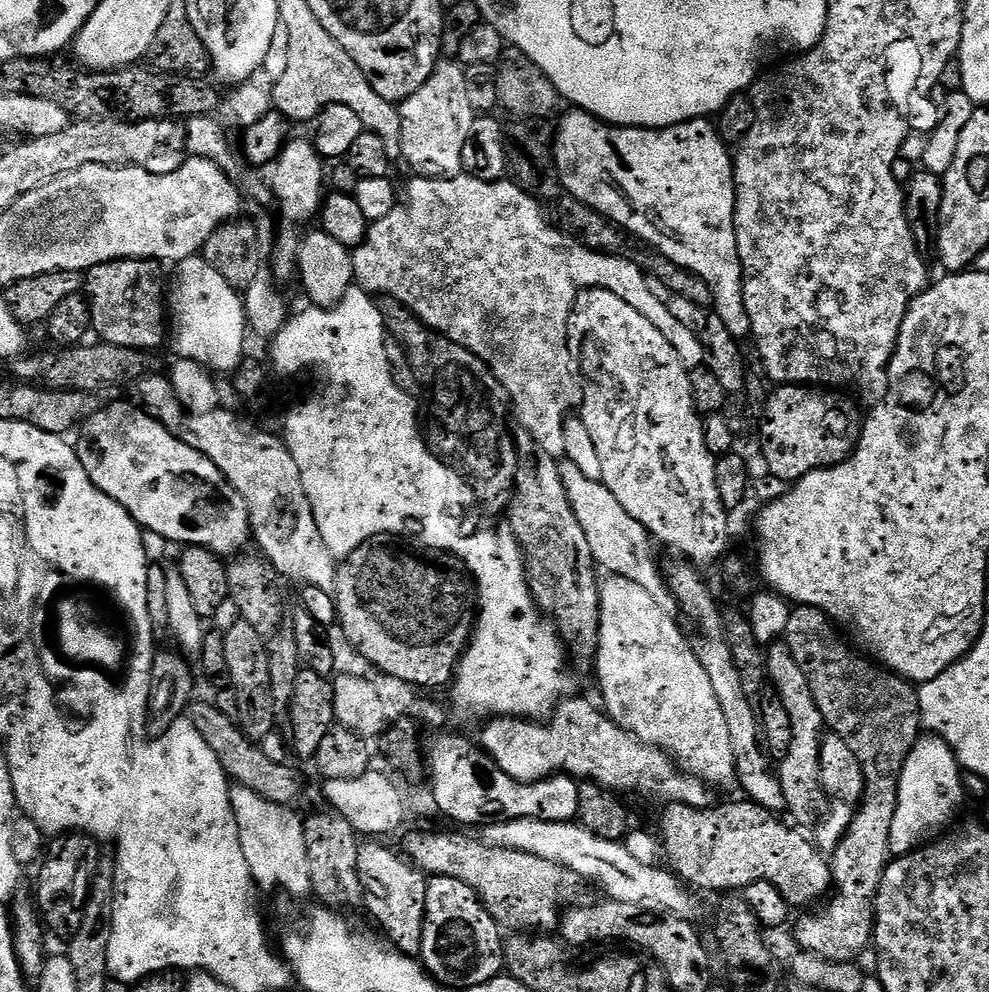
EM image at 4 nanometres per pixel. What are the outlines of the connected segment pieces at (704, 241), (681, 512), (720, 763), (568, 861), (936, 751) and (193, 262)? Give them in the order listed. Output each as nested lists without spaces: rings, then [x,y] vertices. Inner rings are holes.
[[[568,110],[564,117],[561,115],[560,128],[555,129],[554,143],[556,146],[556,169],[560,175],[560,182],[563,191],[569,196],[578,198],[586,202],[594,210],[598,210],[606,218],[610,218],[618,226],[622,226],[627,232],[633,232],[638,238],[642,238],[662,253],[666,258],[678,262],[686,270],[698,274],[712,291],[712,302],[714,311],[722,318],[722,323],[730,334],[741,342],[747,341],[752,335],[750,326],[750,314],[746,314],[746,302],[744,301],[744,267],[740,265],[740,255],[738,254],[738,242],[736,241],[736,227],[734,226],[734,214],[736,213],[736,173],[734,171],[734,156],[729,145],[716,133],[715,123],[704,118],[687,120],[681,124],[675,124],[669,128],[629,128],[627,126],[617,126],[607,122],[601,122],[592,115],[591,112],[583,110]]]
[[[585,288],[584,291],[576,295],[571,323],[576,326],[577,324],[592,324],[592,332],[596,335],[601,350],[604,351],[604,357],[588,372],[588,385],[585,388],[583,385],[582,400],[584,396],[584,405],[581,406],[580,412],[578,408],[578,419],[586,426],[586,430],[590,430],[590,438],[594,438],[594,450],[598,450],[598,458],[602,462],[602,476],[605,486],[610,490],[610,494],[614,494],[614,498],[618,498],[618,503],[626,509],[626,514],[638,518],[638,522],[642,522],[642,526],[646,526],[648,533],[661,545],[664,543],[666,547],[673,548],[676,551],[673,553],[689,560],[697,568],[707,569],[707,564],[714,563],[716,559],[719,561],[729,551],[729,549],[727,550],[729,513],[718,498],[718,482],[714,482],[716,457],[712,456],[710,450],[706,448],[702,416],[701,413],[697,412],[696,403],[692,400],[692,383],[688,377],[689,369],[685,368],[684,363],[678,358],[674,346],[670,346],[670,342],[666,342],[662,330],[658,330],[658,326],[654,326],[654,322],[650,322],[650,318],[642,318],[642,314],[638,314],[638,310],[634,310],[634,306],[630,306],[630,302],[618,298],[618,294],[605,288]]]
[[[608,576],[601,583],[600,629],[598,629],[598,638],[596,639],[594,661],[596,660],[596,680],[600,683],[600,696],[604,699],[604,704],[602,703],[603,711],[619,728],[624,728],[630,734],[637,736],[642,742],[646,742],[654,748],[661,748],[663,752],[667,752],[688,775],[698,777],[698,779],[716,790],[732,787],[735,789],[738,784],[736,779],[736,763],[734,762],[734,749],[730,747],[730,729],[726,726],[726,714],[722,714],[722,706],[718,702],[718,697],[714,694],[714,685],[711,684],[706,670],[702,670],[702,662],[696,657],[694,644],[691,644],[684,637],[683,630],[676,625],[675,618],[668,611],[669,609],[665,605],[659,604],[648,591],[642,590],[642,586],[637,586],[636,583],[630,582],[630,578]]]
[[[505,820],[493,822],[483,829],[483,843],[490,848],[518,850],[526,854],[534,854],[534,858],[546,858],[546,862],[554,862],[558,866],[568,868],[579,874],[583,881],[593,880],[604,887],[603,895],[610,900],[626,902],[630,906],[638,906],[646,912],[671,914],[681,918],[691,917],[692,900],[688,897],[689,889],[667,867],[660,868],[656,864],[642,865],[626,850],[622,842],[598,838],[598,834],[590,834],[576,822],[546,822],[545,820]]]
[[[931,734],[917,740],[900,775],[898,810],[890,830],[892,856],[906,856],[925,844],[931,844],[953,823],[952,815],[959,810],[963,800],[966,800],[964,777],[950,745]]]
[[[200,254],[179,261],[176,273],[171,273],[170,287],[166,292],[166,312],[170,317],[170,348],[181,360],[193,360],[213,373],[232,374],[245,359],[244,332],[246,334],[245,301],[241,293],[222,278],[220,273],[208,265]]]

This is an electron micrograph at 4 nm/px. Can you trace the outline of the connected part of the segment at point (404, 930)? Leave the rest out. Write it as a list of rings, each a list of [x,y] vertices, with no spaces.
[[[364,842],[358,850],[356,869],[364,887],[364,908],[380,923],[379,931],[387,937],[391,947],[405,956],[416,958],[419,957],[422,946],[429,877],[399,851],[391,852],[380,844],[383,843]]]

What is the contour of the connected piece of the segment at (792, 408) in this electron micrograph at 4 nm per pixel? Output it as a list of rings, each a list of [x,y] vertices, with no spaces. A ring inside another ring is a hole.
[[[785,384],[775,391],[764,408],[764,421],[760,424],[760,448],[770,475],[795,482],[819,468],[841,464],[856,451],[862,415],[847,395],[802,384]]]

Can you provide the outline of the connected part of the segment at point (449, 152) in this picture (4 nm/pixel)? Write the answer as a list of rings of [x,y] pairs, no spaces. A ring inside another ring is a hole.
[[[444,58],[426,78],[426,82],[400,105],[400,155],[416,176],[431,180],[449,180],[464,172],[462,146],[474,113],[466,95],[464,68],[455,59]]]

